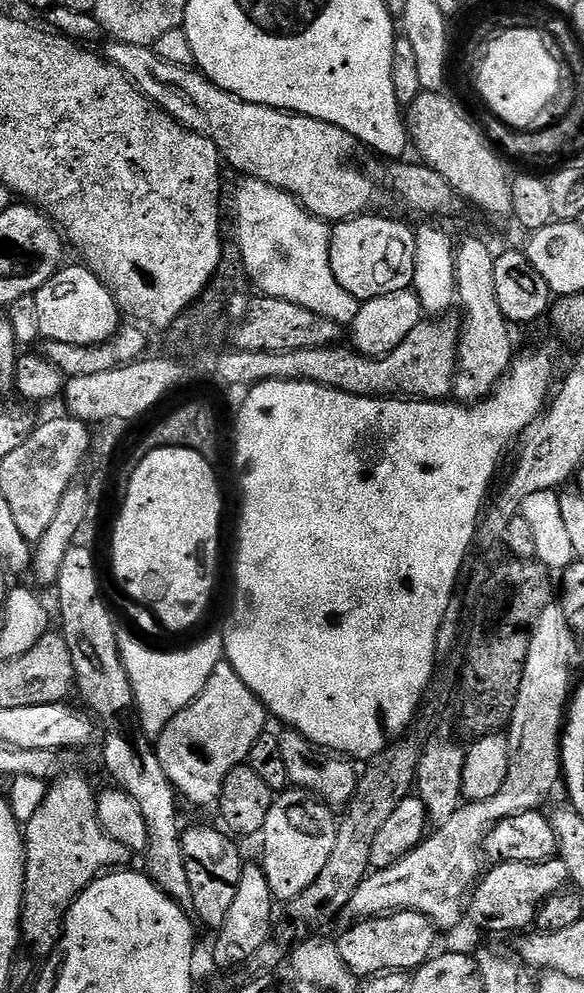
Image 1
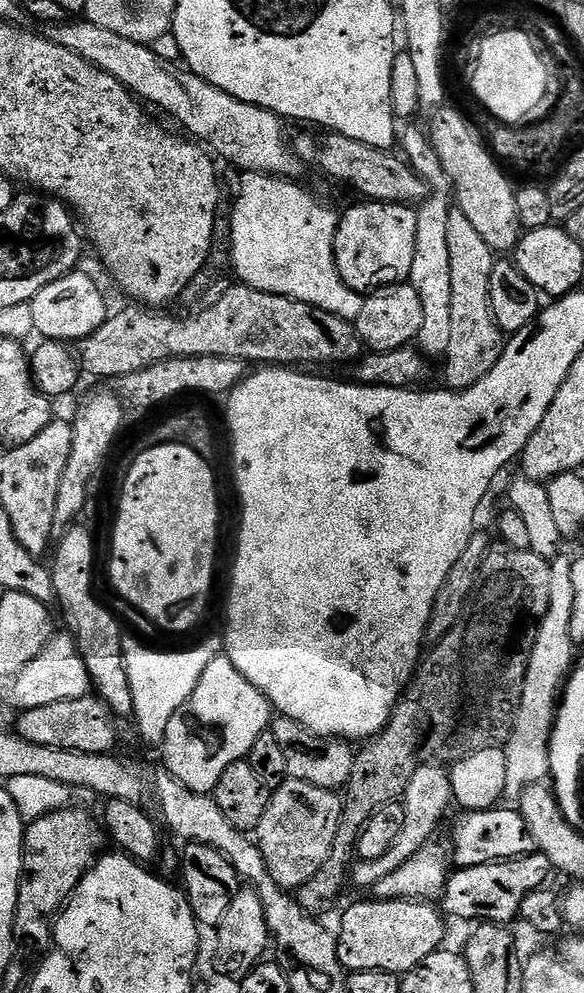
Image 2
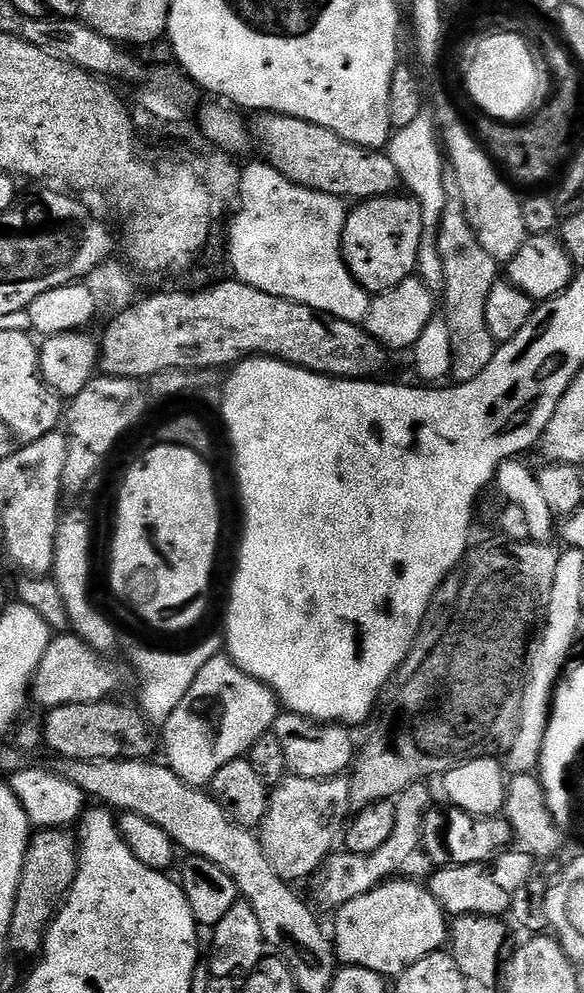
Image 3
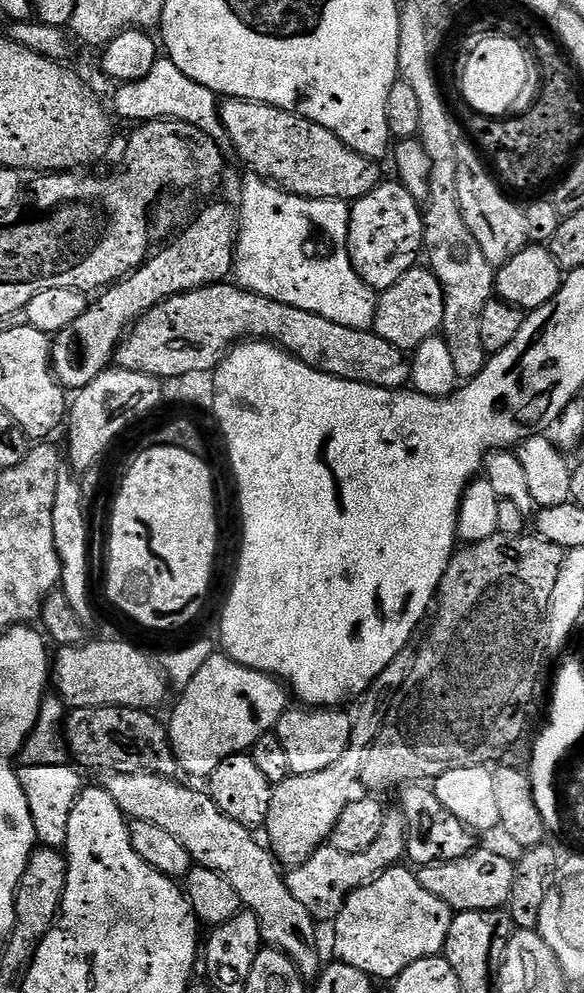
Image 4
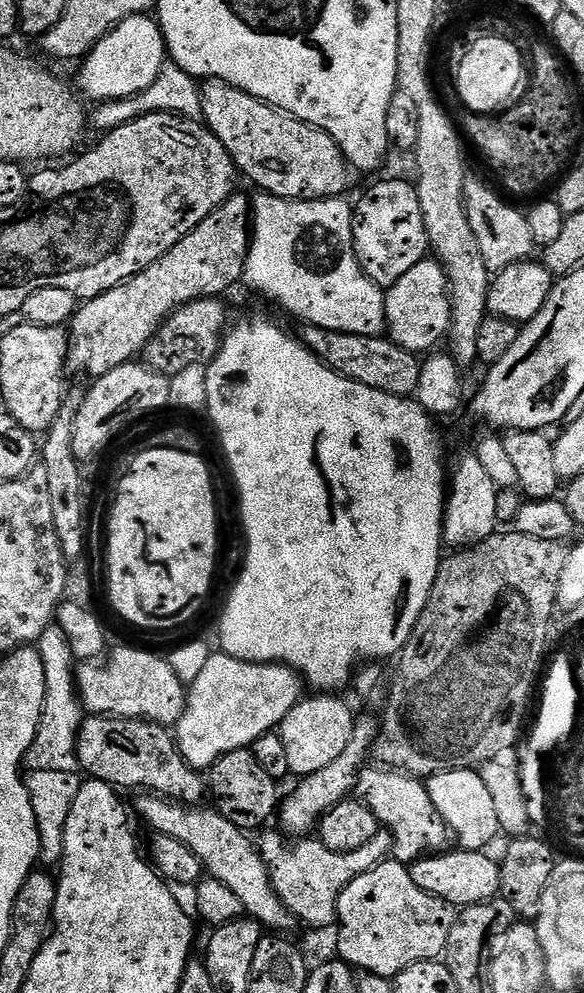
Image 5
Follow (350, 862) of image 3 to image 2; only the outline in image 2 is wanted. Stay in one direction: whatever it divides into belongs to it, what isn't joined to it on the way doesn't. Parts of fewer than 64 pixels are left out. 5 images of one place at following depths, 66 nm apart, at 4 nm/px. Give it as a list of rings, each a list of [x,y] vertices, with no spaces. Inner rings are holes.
[[[435,762],[423,764],[410,778],[410,786],[406,786],[402,797],[402,807],[404,809],[404,822],[398,838],[392,844],[392,848],[382,854],[382,858],[377,860],[360,860],[353,863],[350,873],[351,887],[371,890],[375,884],[382,882],[388,874],[394,874],[396,870],[418,854],[418,850],[429,847],[432,835],[436,832],[436,827],[444,820],[444,815],[448,812],[448,807],[453,807],[452,799],[452,777],[447,767]]]

